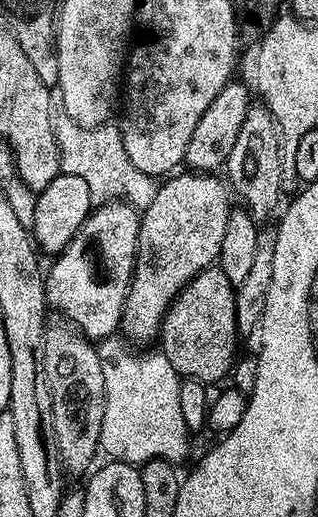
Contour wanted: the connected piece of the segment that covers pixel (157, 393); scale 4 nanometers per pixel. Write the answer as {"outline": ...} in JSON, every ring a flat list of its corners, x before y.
{"outline":[[122,336,102,340,98,348,106,395,100,450,114,462,135,466,153,459,181,463,189,451,191,434,181,412,181,376,162,352,139,353]]}

